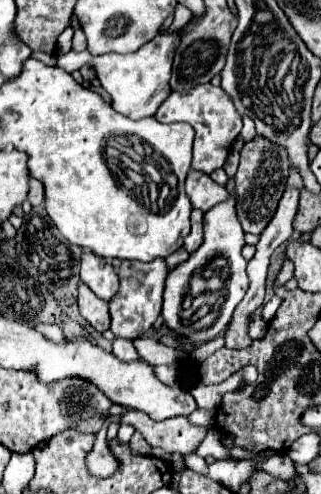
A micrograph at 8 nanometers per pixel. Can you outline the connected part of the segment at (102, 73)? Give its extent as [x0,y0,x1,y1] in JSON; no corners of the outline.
[57,32,179,120]

